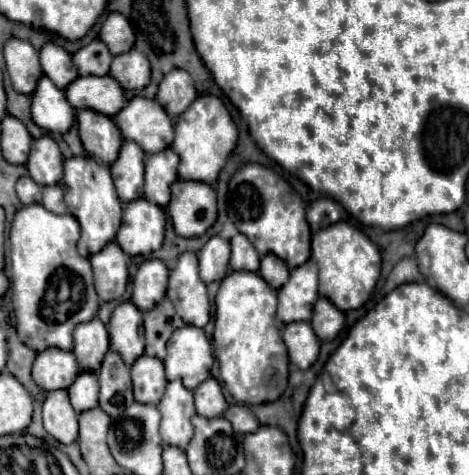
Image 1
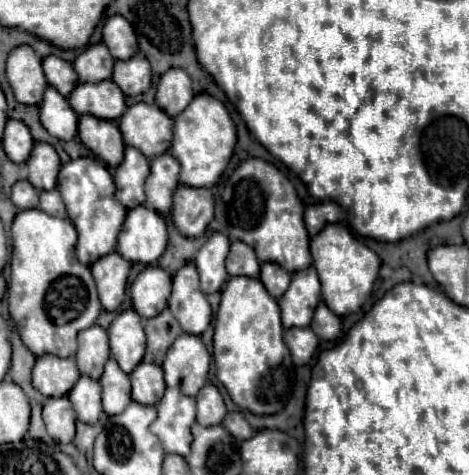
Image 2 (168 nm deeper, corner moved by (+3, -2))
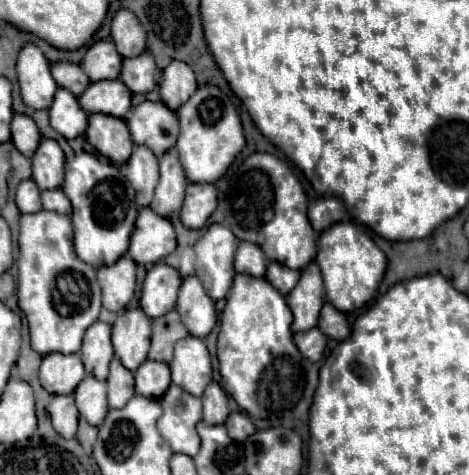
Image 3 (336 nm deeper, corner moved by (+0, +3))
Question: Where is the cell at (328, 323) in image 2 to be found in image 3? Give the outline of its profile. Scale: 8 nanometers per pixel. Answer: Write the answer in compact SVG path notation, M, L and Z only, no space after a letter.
M324 303L324 309L320 311L318 329L336 341L344 341L350 335L350 325L346 321L346 315L340 313L336 307L332 307L330 303Z

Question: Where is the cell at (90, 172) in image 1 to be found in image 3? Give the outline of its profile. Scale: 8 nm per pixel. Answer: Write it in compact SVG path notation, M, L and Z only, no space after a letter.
M80 153L64 165L66 177L62 191L72 203L72 225L74 225L74 249L76 255L92 265L112 265L128 249L128 239L134 229L138 205L134 201L134 189L128 185L124 175L110 163L102 161L92 153Z

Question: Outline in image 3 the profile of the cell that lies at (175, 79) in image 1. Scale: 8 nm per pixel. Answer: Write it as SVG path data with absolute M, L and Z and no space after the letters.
M172 61L162 73L162 83L160 83L162 103L168 109L178 111L180 105L184 105L184 101L188 101L188 97L194 91L196 91L194 71L182 61Z

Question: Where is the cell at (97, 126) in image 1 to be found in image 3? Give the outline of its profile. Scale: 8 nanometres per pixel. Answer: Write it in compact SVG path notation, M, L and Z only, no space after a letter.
M102 113L88 117L86 139L112 163L126 163L132 155L132 139L128 127L118 117L104 117Z

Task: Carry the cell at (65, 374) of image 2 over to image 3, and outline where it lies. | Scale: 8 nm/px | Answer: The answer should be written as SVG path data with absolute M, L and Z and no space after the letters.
M50 353L44 355L40 365L40 385L48 393L68 395L76 389L76 385L84 379L84 365L80 355L64 355L64 353Z

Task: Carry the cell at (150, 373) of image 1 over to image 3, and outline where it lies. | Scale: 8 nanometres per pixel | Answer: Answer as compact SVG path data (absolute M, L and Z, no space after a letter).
M144 361L136 371L136 393L160 399L170 387L170 367L162 361Z

